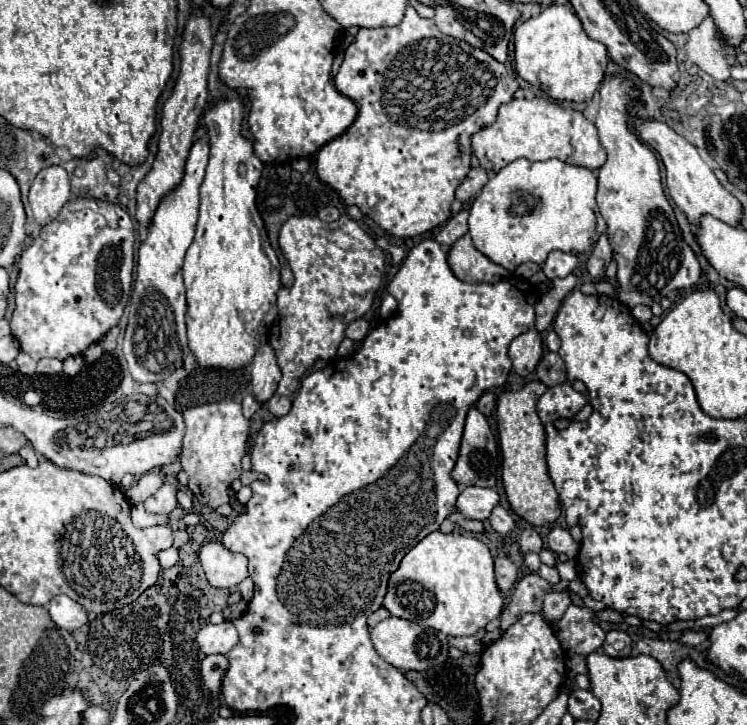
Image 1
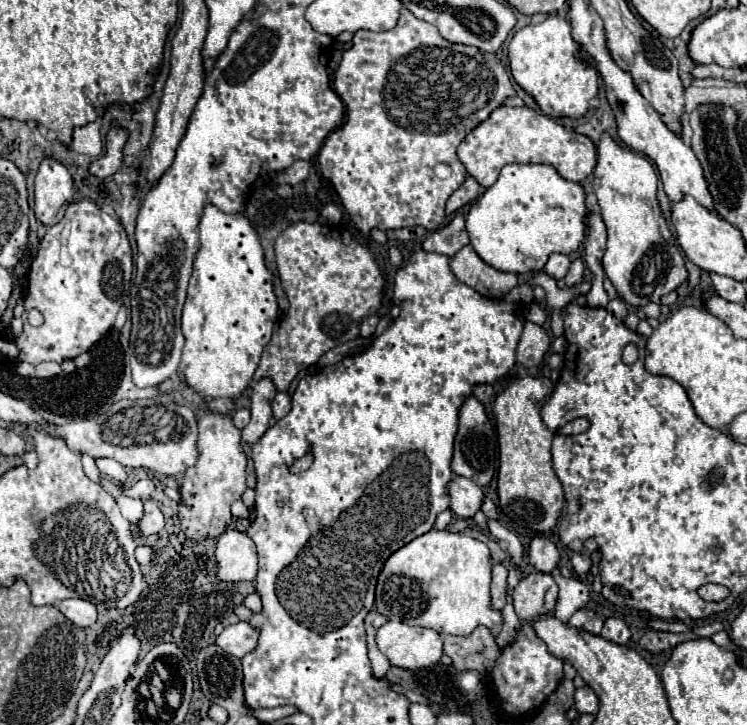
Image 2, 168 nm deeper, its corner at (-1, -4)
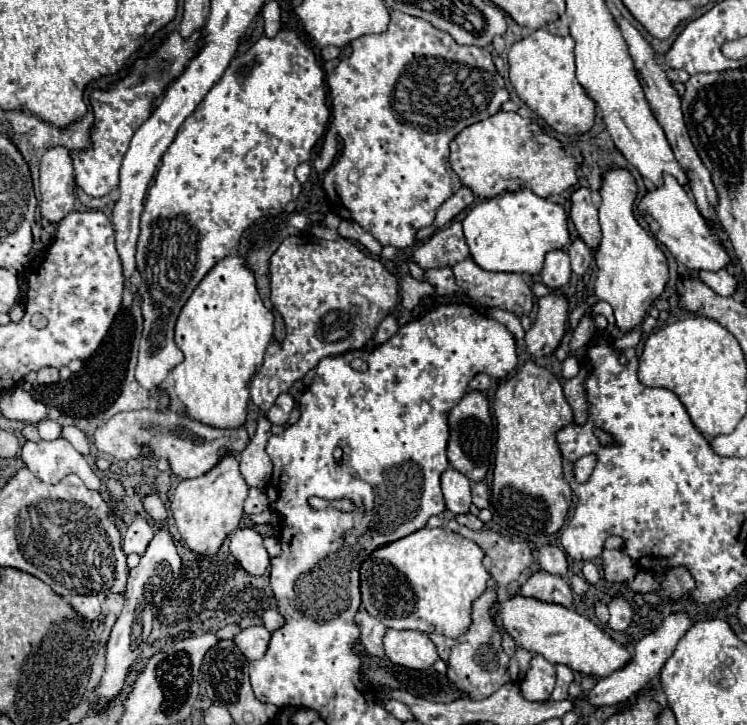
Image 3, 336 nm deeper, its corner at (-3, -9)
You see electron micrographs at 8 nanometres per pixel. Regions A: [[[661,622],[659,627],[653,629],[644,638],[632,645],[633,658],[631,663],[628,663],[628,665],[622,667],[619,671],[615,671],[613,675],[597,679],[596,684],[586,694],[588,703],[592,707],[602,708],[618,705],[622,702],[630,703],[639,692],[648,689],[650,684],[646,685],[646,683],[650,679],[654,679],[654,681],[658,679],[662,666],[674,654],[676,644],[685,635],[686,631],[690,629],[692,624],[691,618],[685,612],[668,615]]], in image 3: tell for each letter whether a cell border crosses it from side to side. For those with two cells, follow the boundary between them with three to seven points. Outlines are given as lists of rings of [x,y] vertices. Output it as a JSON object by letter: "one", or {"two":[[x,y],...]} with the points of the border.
{"A":"one"}

